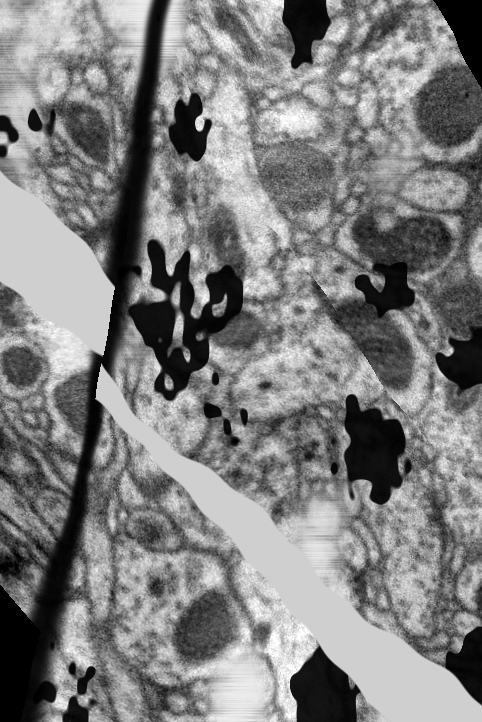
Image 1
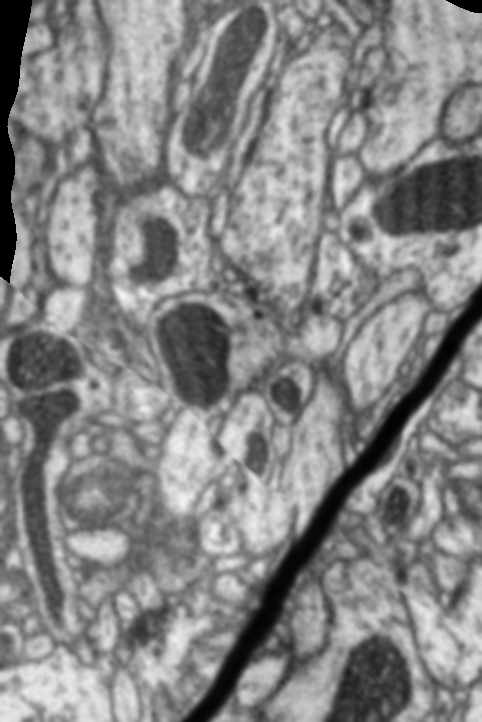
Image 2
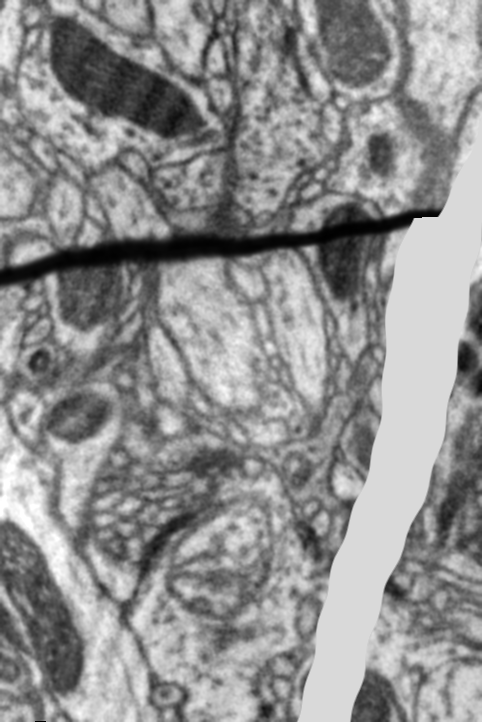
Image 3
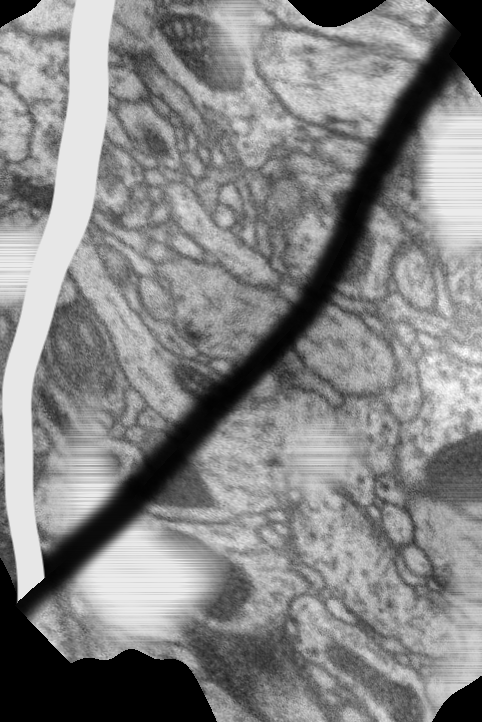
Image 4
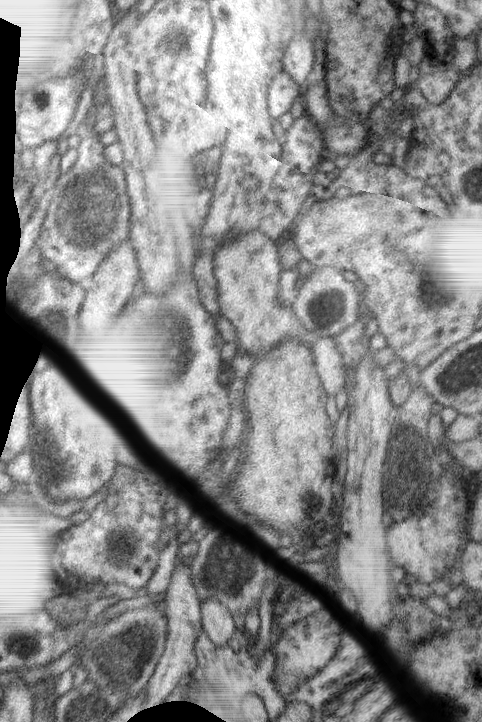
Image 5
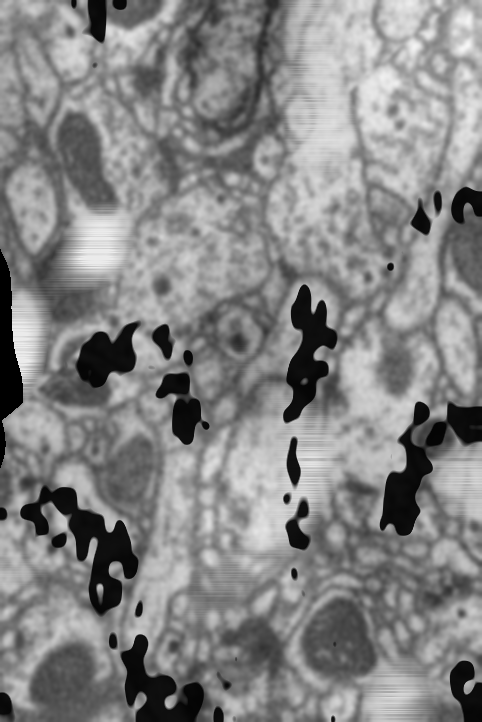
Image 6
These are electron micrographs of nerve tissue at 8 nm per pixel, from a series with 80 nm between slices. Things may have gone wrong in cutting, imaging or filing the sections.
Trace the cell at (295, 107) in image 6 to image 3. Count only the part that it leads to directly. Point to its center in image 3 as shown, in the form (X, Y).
(222, 94)

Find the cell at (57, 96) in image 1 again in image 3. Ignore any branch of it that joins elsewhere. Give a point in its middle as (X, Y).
(120, 578)

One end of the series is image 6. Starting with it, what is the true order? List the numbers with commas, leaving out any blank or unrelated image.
6, 5, 1, 4, 2, 3

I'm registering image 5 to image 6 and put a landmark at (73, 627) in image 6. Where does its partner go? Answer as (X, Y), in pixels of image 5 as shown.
(441, 653)

